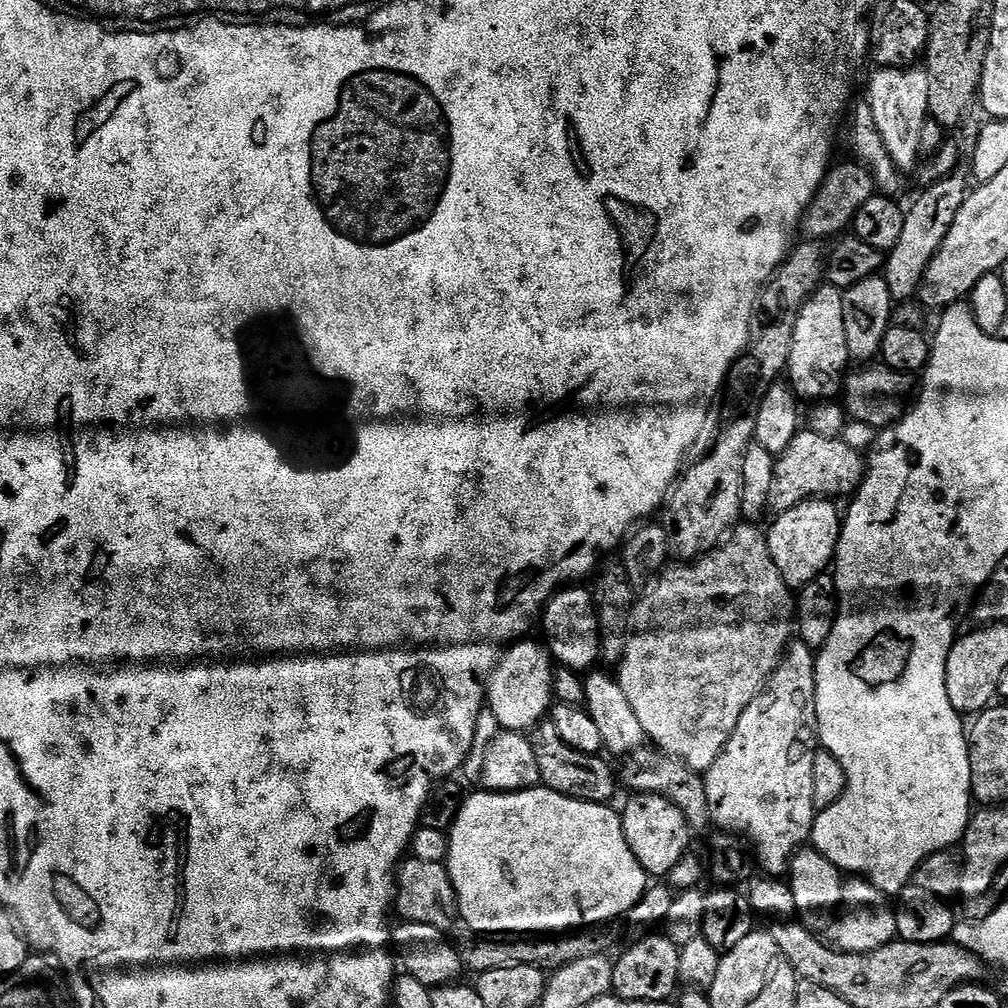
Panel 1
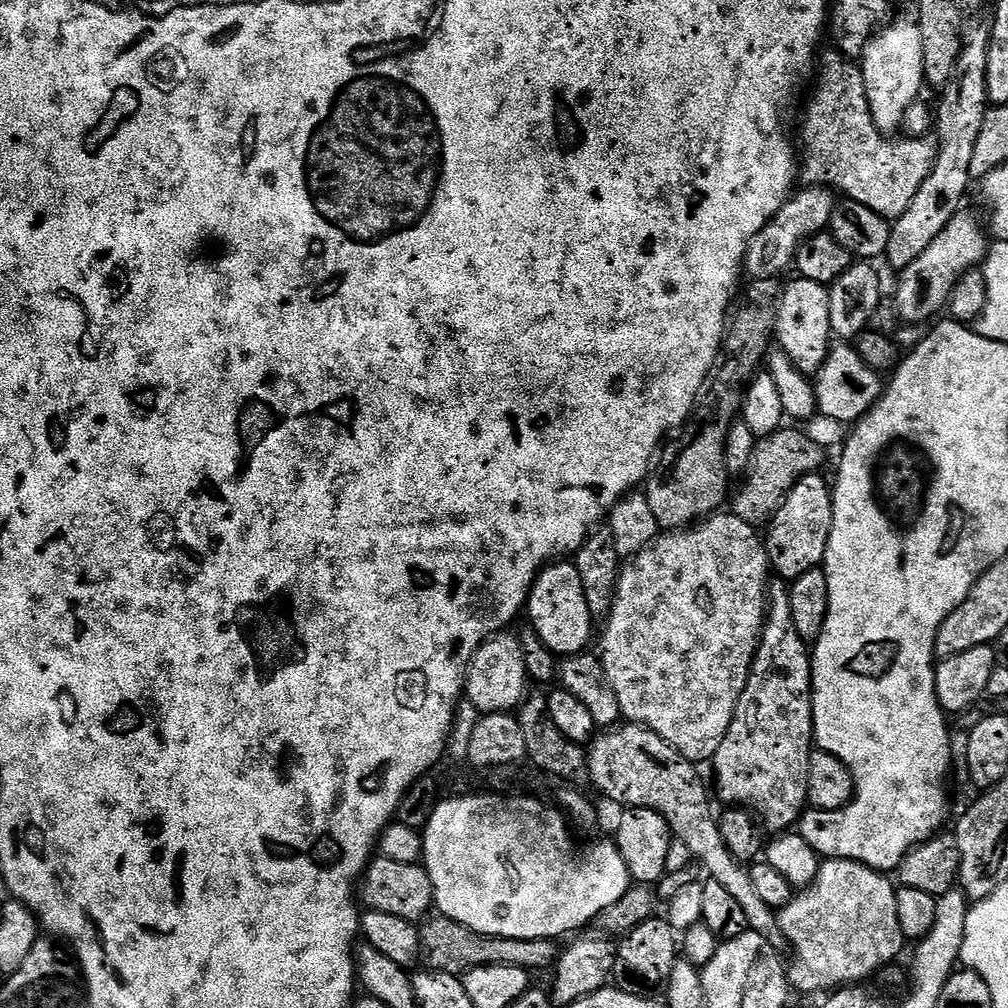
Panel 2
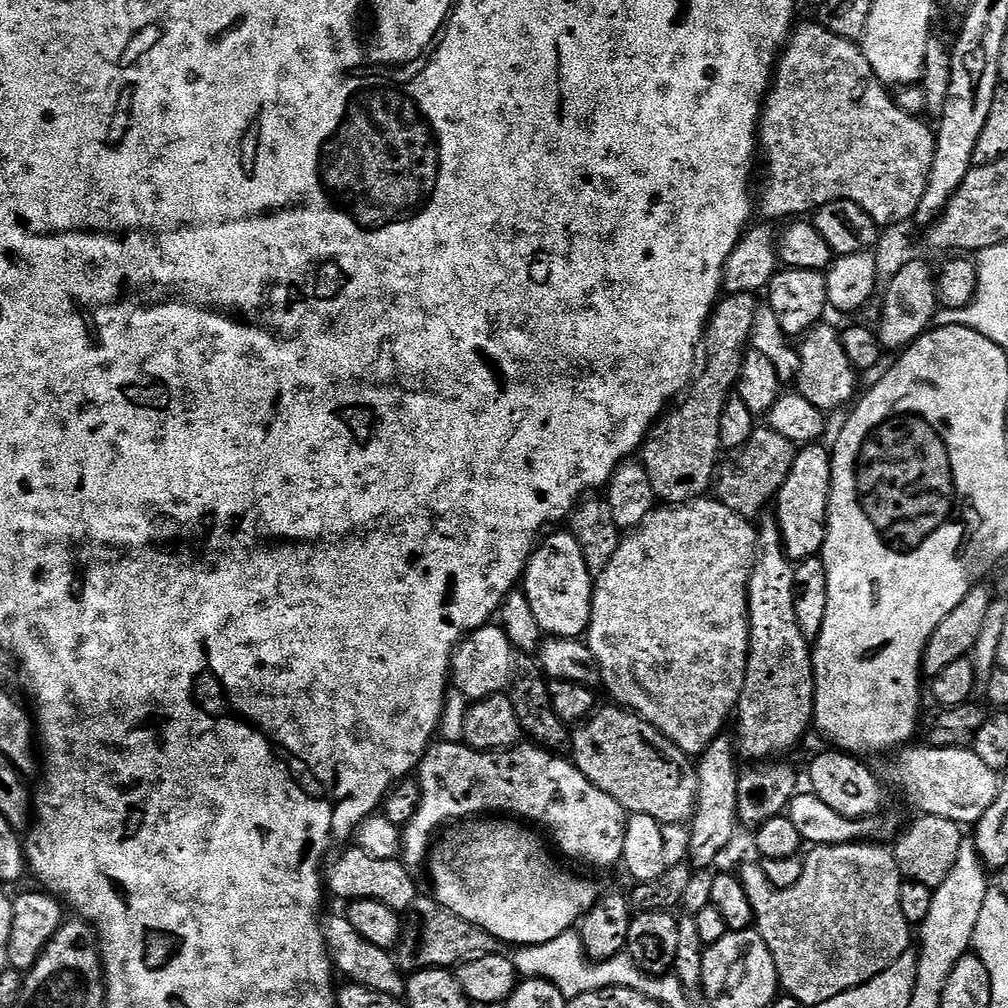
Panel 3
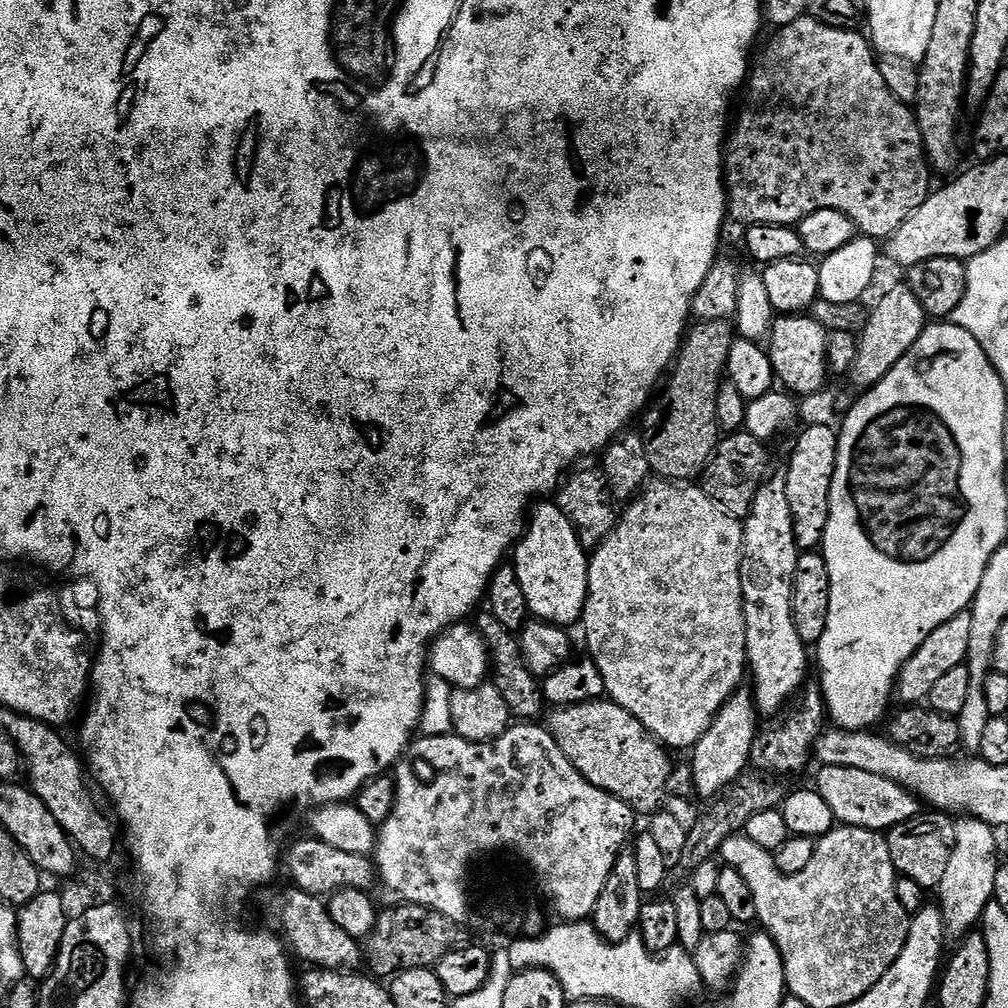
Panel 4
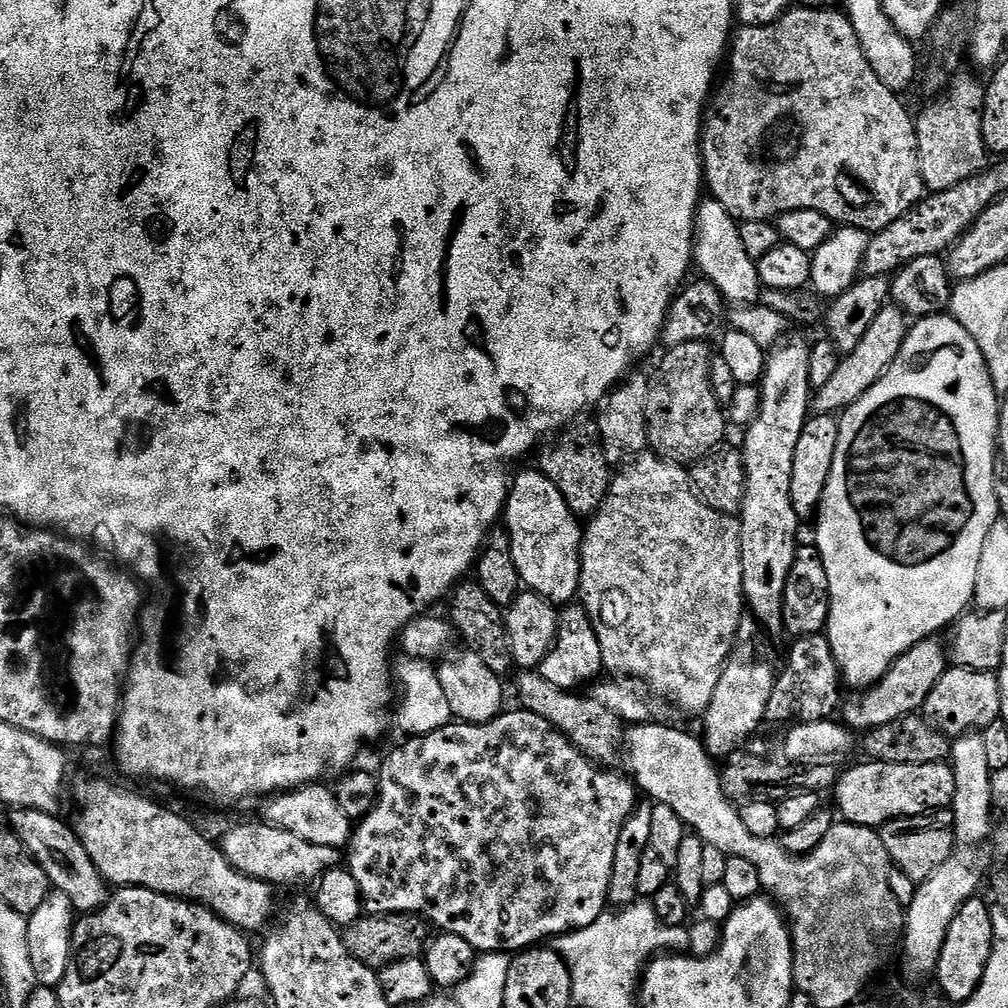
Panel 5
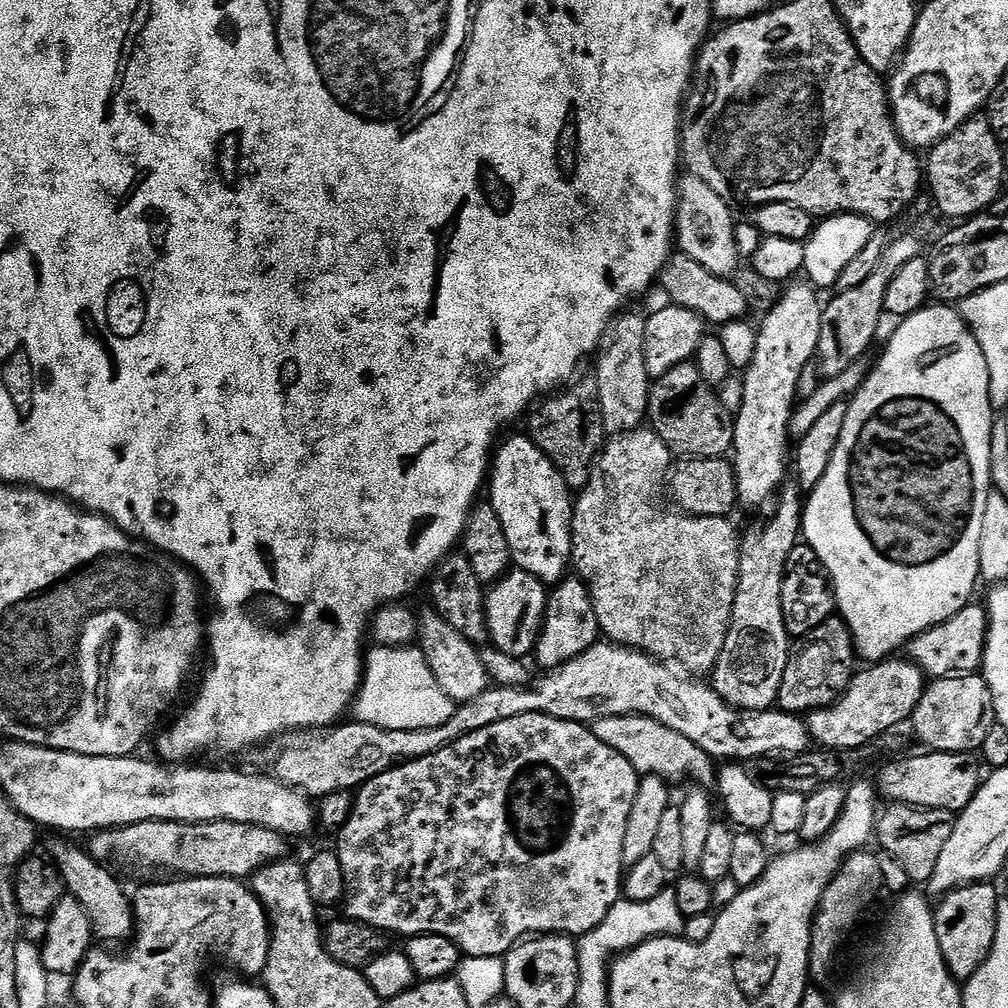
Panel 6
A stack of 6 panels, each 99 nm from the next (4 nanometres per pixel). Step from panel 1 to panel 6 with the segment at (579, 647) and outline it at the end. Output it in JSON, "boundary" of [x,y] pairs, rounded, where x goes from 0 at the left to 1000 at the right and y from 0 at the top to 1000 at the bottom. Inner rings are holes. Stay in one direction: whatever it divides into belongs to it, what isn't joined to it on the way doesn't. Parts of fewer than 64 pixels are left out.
{"boundary":[[[523,432],[508,433],[500,441],[498,440],[491,445],[486,456],[486,479],[482,488],[488,491],[486,493],[488,505],[498,518],[498,526],[506,542],[509,561],[517,567],[530,569],[530,573],[534,573],[542,581],[551,581],[561,574],[563,567],[560,566],[564,566],[567,555],[569,496],[565,491],[563,479],[560,477],[550,458],[546,458],[546,454],[542,454],[539,446]]]}

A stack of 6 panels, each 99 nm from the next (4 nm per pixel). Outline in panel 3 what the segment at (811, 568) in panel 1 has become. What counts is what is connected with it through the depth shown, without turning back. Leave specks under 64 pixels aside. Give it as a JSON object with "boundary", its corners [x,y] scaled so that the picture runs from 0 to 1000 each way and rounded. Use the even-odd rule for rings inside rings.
{"boundary":[[[807,438],[791,447],[784,470],[776,482],[774,491],[768,497],[768,505],[770,504],[768,515],[774,521],[778,549],[787,558],[803,556],[806,552],[813,552],[817,547],[817,539],[821,529],[821,499],[825,485],[825,450],[820,443],[816,444],[815,441],[816,439]]]}

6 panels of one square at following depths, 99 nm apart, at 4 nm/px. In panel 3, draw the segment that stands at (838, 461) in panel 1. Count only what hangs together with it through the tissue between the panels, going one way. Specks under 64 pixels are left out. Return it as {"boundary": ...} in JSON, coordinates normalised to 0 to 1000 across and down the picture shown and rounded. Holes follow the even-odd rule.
{"boundary":[[[752,423],[744,431],[737,444],[713,461],[708,476],[709,495],[715,496],[728,510],[750,514],[758,503],[765,501],[774,491],[776,482],[786,465],[792,444],[766,425]]]}

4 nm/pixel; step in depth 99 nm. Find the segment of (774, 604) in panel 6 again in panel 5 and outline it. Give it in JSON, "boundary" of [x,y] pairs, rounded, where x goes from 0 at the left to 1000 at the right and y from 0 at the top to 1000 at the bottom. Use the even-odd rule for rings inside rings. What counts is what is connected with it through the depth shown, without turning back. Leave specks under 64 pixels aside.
{"boundary":[[[739,613],[734,619],[730,640],[722,650],[716,673],[712,675],[712,682],[708,685],[708,692],[704,692],[702,705],[696,710],[696,733],[702,749],[707,752],[729,751],[737,743],[734,741],[738,737],[739,741],[753,727],[750,725],[753,724],[754,718],[759,717],[760,700],[764,696],[764,688],[768,685],[772,670],[770,647],[762,635],[765,635],[763,628],[755,623],[753,615]]]}

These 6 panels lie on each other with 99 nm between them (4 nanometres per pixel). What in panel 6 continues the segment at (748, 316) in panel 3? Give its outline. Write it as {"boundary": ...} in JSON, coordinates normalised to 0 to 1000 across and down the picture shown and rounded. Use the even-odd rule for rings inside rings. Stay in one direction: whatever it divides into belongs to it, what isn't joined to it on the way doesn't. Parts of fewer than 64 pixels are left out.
{"boundary":[[[684,359],[661,367],[646,378],[642,420],[675,454],[688,452],[721,453],[726,447],[728,413],[716,403],[713,392],[692,371],[689,360]]]}

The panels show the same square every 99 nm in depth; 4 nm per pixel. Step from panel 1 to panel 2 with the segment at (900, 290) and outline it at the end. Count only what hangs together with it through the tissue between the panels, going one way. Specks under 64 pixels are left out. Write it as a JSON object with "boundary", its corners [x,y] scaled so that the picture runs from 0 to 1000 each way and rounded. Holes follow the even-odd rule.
{"boundary":[[[961,39],[957,43],[956,53],[948,63],[948,74],[936,92],[936,95],[938,95],[933,107],[931,103],[933,152],[927,161],[927,169],[923,169],[923,177],[919,177],[919,181],[915,181],[915,188],[911,188],[911,192],[907,192],[907,200],[903,200],[903,205],[899,208],[899,212],[892,214],[885,222],[879,258],[882,258],[889,265],[889,268],[896,268],[899,264],[903,264],[903,260],[908,260],[923,245],[923,240],[927,240],[927,236],[931,236],[931,232],[935,232],[935,228],[938,228],[942,216],[946,216],[946,212],[950,212],[957,205],[956,193],[960,190],[960,183],[965,182],[964,174],[962,173],[962,161],[966,158],[966,145],[970,145],[970,133],[974,133],[976,118],[982,106],[980,98],[981,45],[979,39]]]}

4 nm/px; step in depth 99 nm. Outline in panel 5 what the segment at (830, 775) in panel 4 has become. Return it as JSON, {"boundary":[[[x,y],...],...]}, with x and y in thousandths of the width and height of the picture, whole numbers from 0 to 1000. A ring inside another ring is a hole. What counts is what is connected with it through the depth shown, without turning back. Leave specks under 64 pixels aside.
{"boundary":[[[864,753],[858,757],[837,762],[827,781],[829,798],[840,816],[871,823],[884,813],[896,813],[898,810],[920,810],[923,806],[943,803],[948,787],[943,757],[891,759]]]}

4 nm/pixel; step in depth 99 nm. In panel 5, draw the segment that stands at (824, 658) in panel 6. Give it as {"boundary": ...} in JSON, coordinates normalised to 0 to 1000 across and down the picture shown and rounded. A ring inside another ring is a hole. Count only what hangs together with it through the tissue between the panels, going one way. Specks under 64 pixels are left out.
{"boundary":[[[820,630],[796,631],[787,639],[790,640],[782,647],[782,660],[779,663],[777,660],[770,672],[770,680],[760,700],[759,715],[782,714],[799,718],[828,711],[835,698],[835,672]]]}

